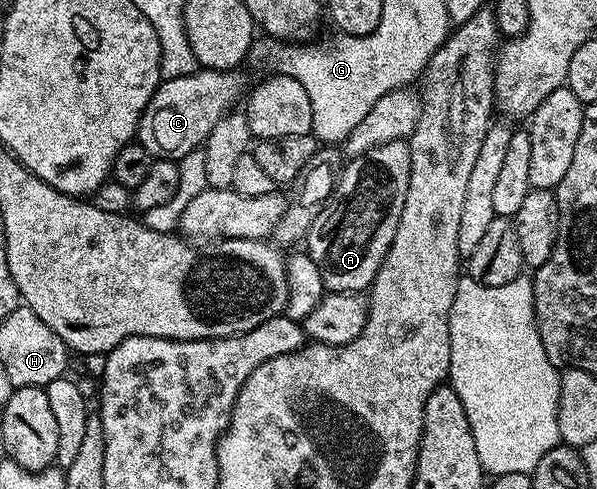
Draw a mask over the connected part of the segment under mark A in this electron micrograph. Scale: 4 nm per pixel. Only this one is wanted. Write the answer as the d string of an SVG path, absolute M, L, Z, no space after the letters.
M405 141L373 146L341 167L330 198L312 220L304 239L305 253L320 270L327 291L336 294L369 291L392 244L396 224L400 224L409 179L410 147Z

